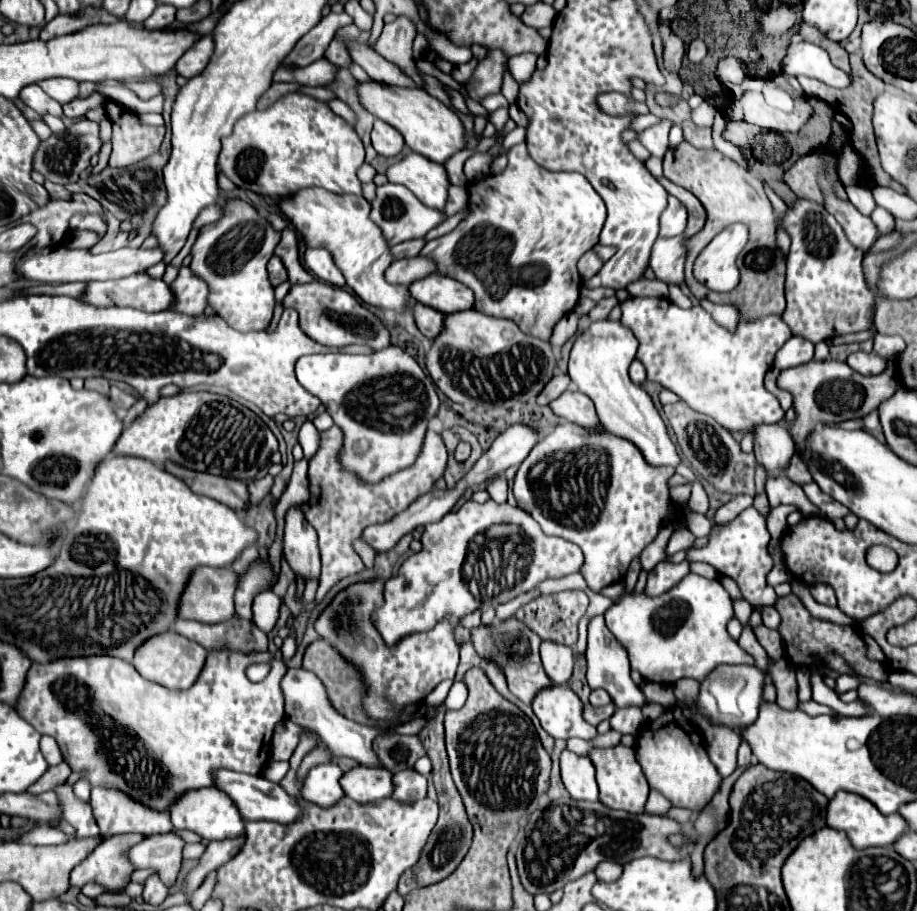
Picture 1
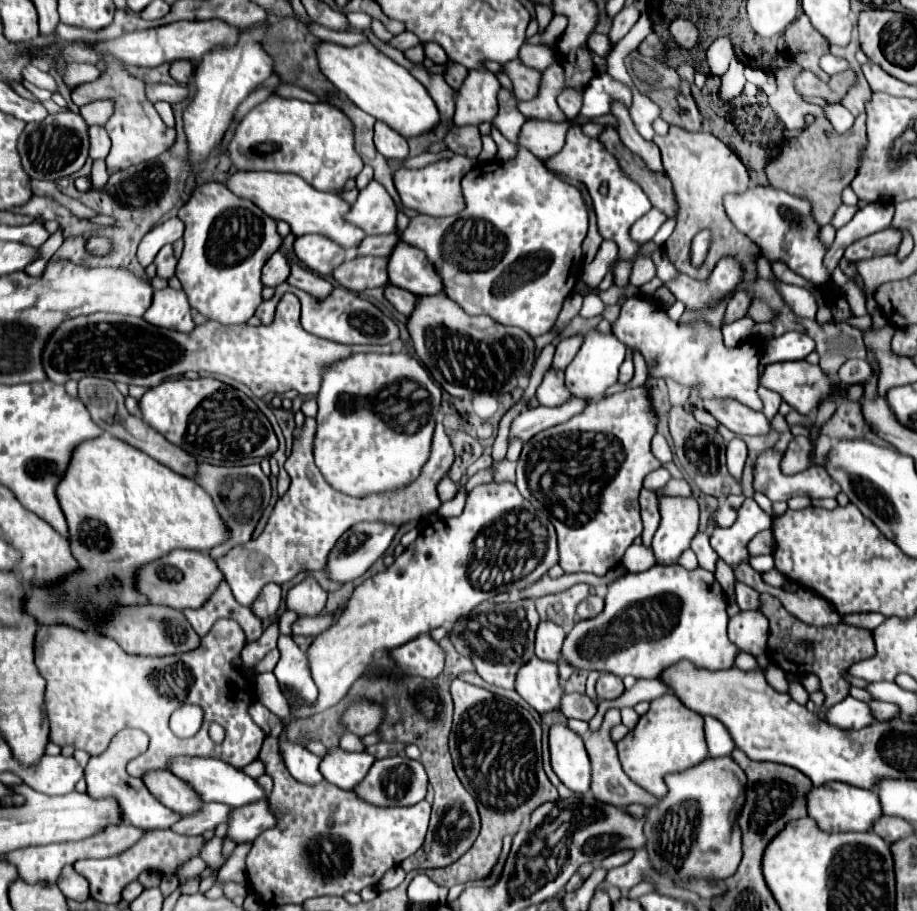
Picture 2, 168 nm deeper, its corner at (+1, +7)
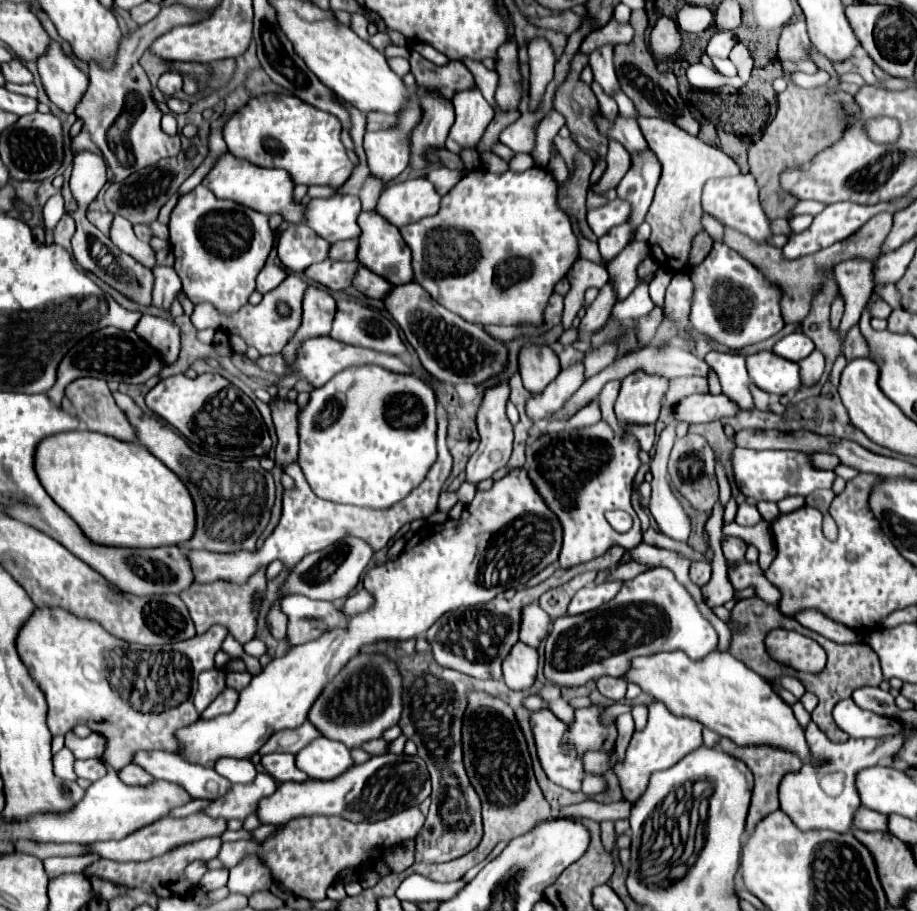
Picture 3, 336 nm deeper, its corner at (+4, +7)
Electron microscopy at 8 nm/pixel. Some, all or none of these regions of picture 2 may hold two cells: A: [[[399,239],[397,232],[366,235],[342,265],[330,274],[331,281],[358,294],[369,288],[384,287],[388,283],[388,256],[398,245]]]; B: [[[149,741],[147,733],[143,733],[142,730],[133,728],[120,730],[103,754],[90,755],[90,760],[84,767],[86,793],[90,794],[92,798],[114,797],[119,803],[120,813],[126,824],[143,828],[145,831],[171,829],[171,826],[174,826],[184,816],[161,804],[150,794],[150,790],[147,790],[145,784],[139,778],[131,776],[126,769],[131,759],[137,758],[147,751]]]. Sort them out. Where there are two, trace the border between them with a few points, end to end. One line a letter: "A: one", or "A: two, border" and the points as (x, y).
A: two, border (352, 253), (370, 255), (387, 258)
B: one

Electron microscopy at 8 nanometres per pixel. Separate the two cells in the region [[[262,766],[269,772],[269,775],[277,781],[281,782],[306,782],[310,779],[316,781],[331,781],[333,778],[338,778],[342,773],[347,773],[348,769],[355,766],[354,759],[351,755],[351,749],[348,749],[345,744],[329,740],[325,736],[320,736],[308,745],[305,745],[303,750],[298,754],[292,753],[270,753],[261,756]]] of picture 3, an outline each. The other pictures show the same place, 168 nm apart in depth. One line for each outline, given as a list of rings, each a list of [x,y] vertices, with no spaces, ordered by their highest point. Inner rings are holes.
[[[320,736],[296,756],[296,765],[316,781],[331,781],[355,766],[351,749],[345,744]]]
[[[270,753],[261,756],[262,766],[269,772],[269,775],[281,782],[306,782],[310,776],[296,765],[296,756],[292,753]]]

